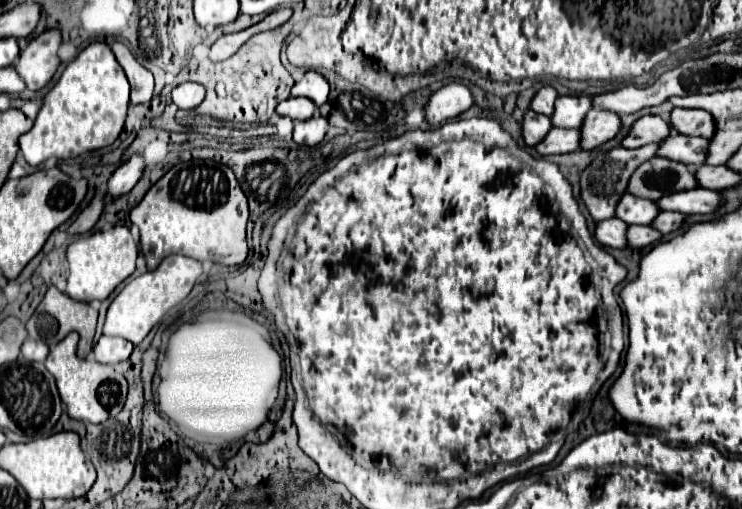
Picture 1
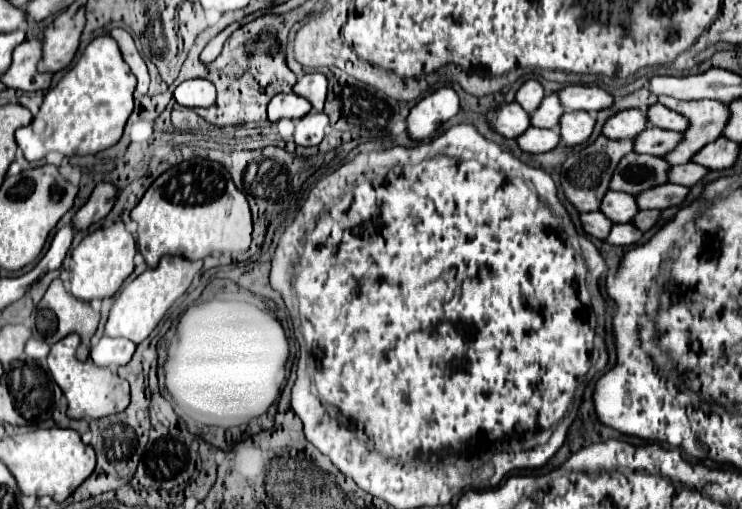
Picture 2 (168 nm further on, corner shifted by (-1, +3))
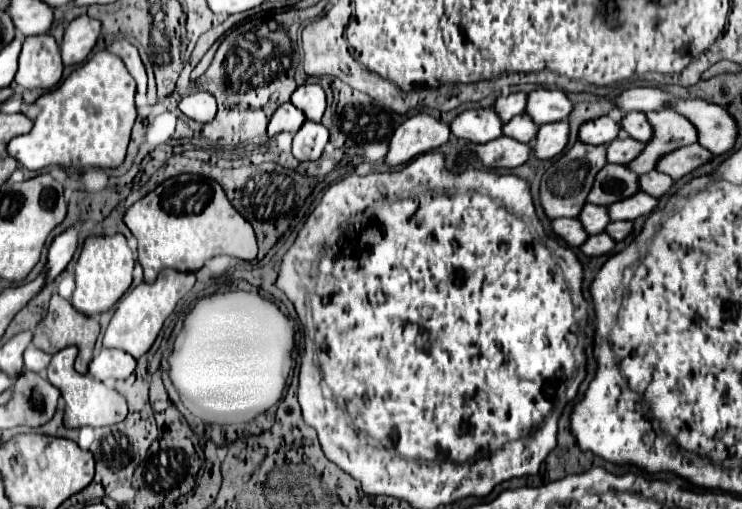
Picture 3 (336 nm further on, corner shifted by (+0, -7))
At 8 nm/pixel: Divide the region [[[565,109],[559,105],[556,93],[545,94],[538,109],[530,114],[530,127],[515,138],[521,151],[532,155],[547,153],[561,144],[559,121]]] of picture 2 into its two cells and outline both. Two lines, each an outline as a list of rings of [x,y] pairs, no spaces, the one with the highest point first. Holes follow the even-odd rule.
[[[546,93],[538,109],[530,114],[530,125],[540,129],[558,129],[563,113],[565,109],[559,105],[556,93]]]
[[[531,126],[515,140],[519,149],[531,156],[547,153],[561,144],[558,129],[540,129]]]

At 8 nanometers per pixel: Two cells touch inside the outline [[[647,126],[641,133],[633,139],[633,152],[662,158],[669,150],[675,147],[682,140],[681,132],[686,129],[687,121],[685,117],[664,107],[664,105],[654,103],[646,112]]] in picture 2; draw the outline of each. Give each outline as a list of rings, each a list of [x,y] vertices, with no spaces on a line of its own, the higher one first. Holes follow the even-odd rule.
[[[654,103],[645,113],[647,124],[654,127],[676,132],[683,132],[686,129],[687,121],[685,117],[664,107],[664,105]]]
[[[647,124],[633,139],[633,152],[662,158],[682,140],[681,132],[663,130]]]

